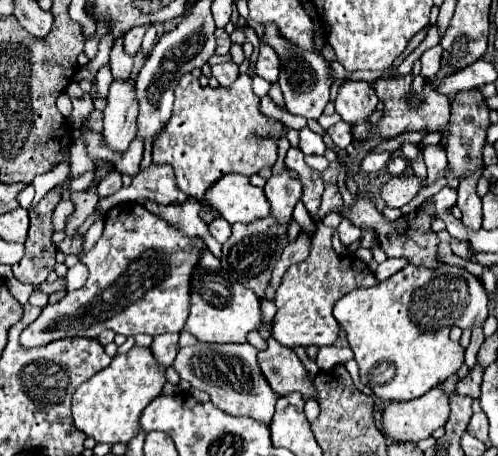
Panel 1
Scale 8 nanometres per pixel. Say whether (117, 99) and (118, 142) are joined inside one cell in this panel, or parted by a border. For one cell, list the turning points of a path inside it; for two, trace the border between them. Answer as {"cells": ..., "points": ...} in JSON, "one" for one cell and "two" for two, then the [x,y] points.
{"cells":"one","points":[[117,121]]}

